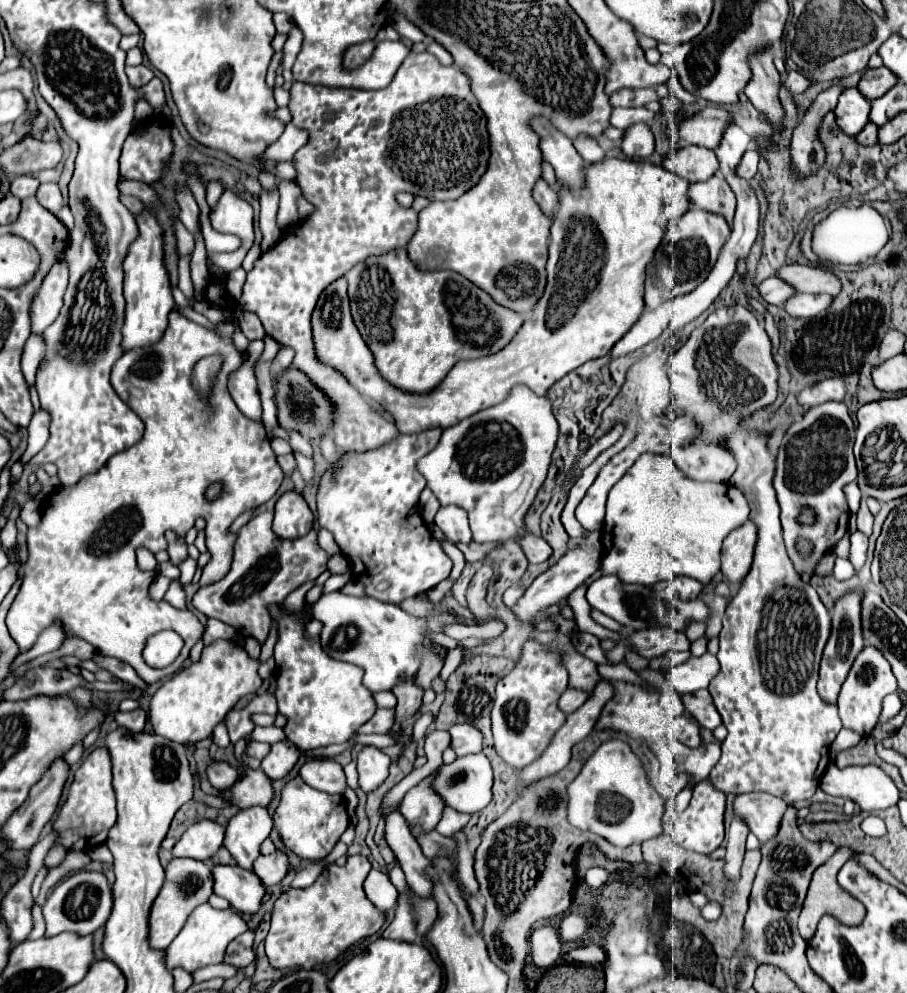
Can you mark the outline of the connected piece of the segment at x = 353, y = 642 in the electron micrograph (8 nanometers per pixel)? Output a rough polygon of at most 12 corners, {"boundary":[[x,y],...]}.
{"boundary":[[322,594],[322,648],[364,670],[372,692],[414,680],[430,638],[474,624],[448,610],[420,618],[398,604]]}

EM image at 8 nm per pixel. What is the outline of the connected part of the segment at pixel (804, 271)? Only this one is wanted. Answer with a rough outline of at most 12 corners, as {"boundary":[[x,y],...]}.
{"boundary":[[782,266],[798,292],[836,296],[840,278],[820,266]]}

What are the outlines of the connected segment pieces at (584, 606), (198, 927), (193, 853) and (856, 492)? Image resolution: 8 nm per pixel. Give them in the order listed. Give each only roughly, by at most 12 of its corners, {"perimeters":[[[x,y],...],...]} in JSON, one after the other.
{"perimeters":[[[586,584],[566,598],[574,610],[580,632],[620,642],[622,634],[610,632],[590,616]],[[200,904],[166,950],[188,972],[220,964],[248,924]],[[202,820],[172,848],[172,856],[208,862],[222,846],[224,828]],[[856,482],[844,488],[850,512],[860,508],[862,492]]]}

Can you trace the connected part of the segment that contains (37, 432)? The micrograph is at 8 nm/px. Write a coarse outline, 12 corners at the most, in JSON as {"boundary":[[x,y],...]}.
{"boundary":[[34,412],[28,426],[25,465],[45,446],[50,432],[48,412]]}

